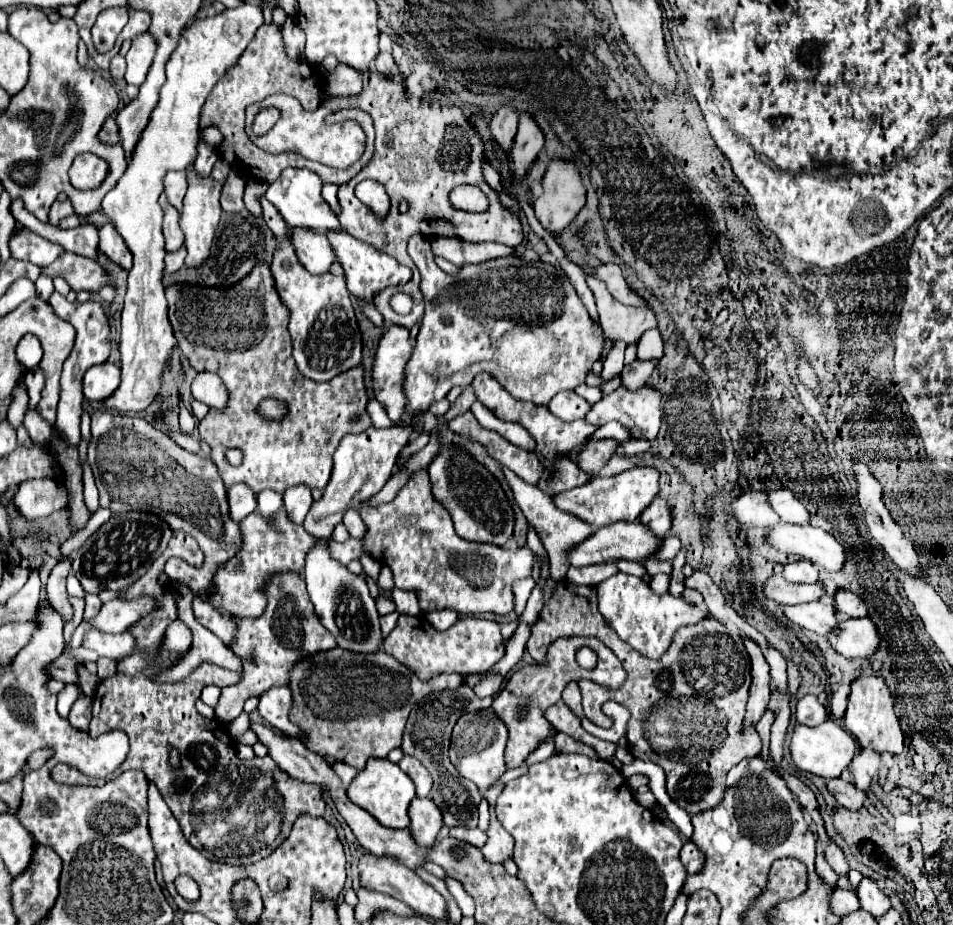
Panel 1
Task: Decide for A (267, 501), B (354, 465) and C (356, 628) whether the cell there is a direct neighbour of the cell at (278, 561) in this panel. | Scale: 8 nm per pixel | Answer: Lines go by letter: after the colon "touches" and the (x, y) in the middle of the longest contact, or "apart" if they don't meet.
A: touches (268, 517)
B: touches (309, 532)
C: touches (306, 557)

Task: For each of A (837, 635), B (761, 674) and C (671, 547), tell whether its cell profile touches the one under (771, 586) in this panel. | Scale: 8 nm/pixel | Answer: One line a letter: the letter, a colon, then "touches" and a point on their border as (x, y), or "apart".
A: apart
B: apart
C: apart

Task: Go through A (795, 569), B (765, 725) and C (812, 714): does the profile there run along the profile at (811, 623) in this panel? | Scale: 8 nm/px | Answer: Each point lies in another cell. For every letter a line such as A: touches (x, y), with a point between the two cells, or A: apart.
A: apart
B: apart
C: apart

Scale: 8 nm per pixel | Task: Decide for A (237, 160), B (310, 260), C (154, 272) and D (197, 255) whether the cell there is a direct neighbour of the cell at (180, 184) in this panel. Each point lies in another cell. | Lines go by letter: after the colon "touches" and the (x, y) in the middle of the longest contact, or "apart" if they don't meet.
A: apart
B: apart
C: touches (166, 173)
D: touches (186, 190)

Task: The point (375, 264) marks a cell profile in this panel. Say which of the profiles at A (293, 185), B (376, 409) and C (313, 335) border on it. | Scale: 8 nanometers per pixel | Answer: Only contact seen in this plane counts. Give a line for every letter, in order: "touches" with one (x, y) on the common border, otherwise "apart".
A: touches (331, 230)
B: apart
C: touches (346, 286)

